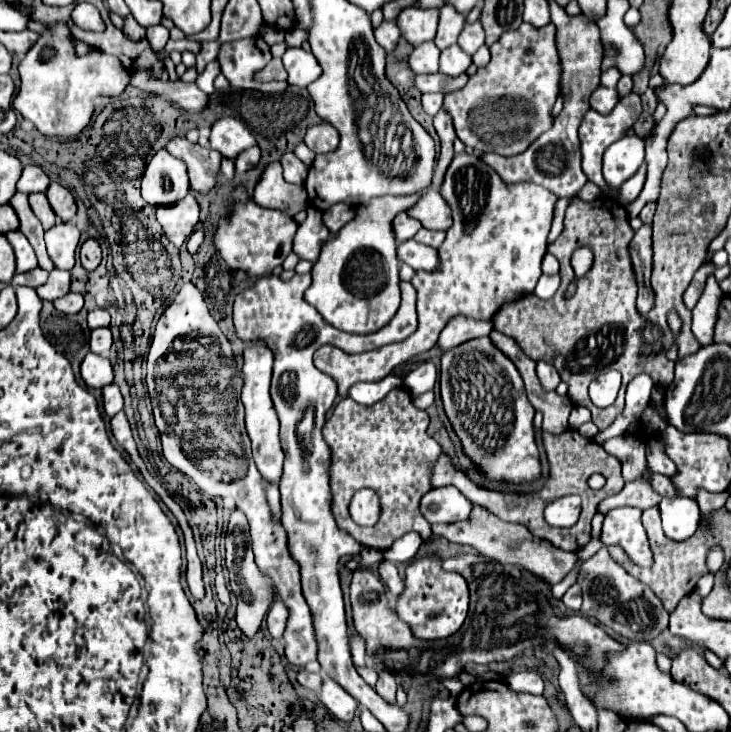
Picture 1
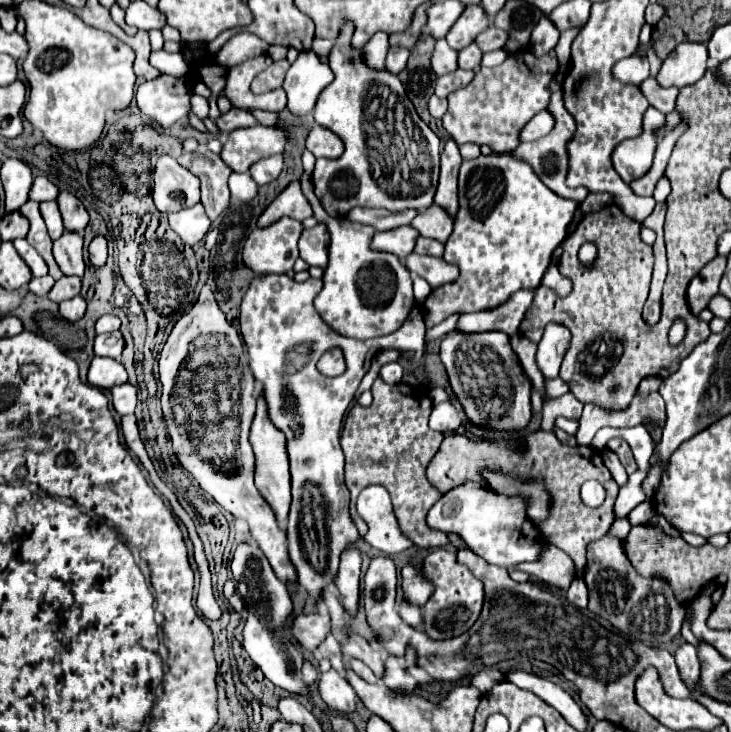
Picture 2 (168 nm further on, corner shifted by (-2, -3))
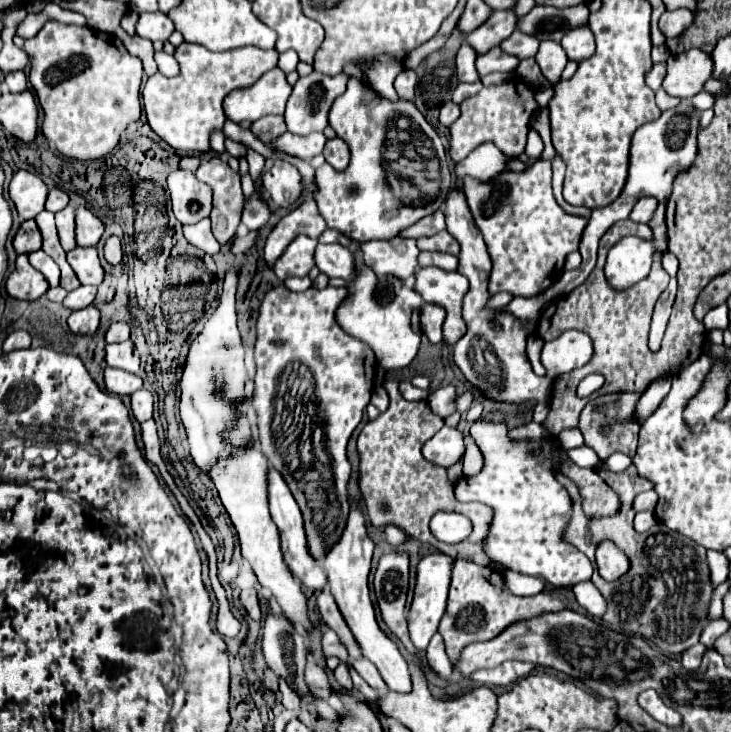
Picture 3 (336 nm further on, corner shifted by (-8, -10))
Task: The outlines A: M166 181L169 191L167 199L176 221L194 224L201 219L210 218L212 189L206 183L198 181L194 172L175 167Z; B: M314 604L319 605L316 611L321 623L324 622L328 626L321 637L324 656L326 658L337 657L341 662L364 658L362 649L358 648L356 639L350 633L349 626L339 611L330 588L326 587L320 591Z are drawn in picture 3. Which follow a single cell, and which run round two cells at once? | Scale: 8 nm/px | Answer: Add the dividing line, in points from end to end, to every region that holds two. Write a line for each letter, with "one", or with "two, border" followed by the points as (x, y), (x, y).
A: one
B: two, border (328, 628), (338, 637), (347, 652), (349, 660)

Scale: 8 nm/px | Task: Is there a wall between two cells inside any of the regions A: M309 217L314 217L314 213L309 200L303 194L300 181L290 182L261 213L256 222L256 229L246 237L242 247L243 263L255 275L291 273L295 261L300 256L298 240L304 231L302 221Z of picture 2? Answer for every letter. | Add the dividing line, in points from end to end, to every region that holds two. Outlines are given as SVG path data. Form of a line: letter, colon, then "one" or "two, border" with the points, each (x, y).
A: two, border (301, 222), (284, 216), (264, 228), (256, 229)

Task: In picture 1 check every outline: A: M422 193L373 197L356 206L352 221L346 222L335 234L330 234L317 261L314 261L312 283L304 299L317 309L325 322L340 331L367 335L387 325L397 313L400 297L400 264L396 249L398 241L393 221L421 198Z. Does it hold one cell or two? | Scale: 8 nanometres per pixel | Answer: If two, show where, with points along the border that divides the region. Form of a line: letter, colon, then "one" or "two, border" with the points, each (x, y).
A: one

